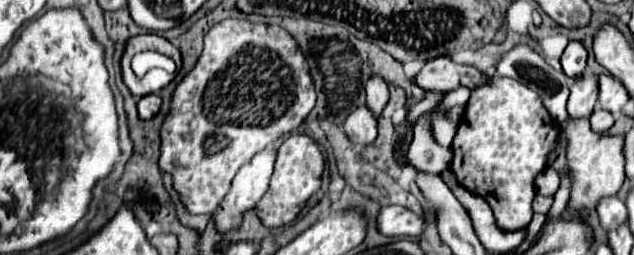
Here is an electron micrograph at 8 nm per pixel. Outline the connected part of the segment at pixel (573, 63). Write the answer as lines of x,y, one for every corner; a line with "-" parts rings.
568,42
562,58
560,58
562,70
570,78
578,78
584,74
586,68
586,48
580,42

